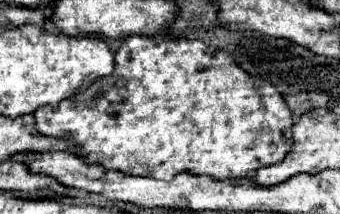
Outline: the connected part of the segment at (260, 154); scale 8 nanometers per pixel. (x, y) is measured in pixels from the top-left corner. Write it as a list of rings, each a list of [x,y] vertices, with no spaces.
[[[130,35],[122,41],[120,49],[114,55],[116,59],[116,67],[114,73],[110,77],[104,79],[96,79],[86,91],[76,93],[74,97],[68,97],[56,105],[44,105],[40,109],[34,111],[34,119],[36,119],[36,129],[48,137],[60,137],[60,139],[72,139],[72,143],[80,143],[80,147],[84,147],[84,155],[80,155],[86,163],[96,163],[102,165],[106,171],[122,171],[128,175],[150,175],[162,181],[170,181],[176,173],[180,171],[190,171],[196,175],[208,175],[214,179],[230,179],[230,177],[246,177],[250,173],[254,173],[260,167],[266,165],[274,165],[280,163],[284,159],[284,155],[288,153],[290,145],[292,145],[292,113],[286,105],[286,101],[282,99],[282,95],[276,91],[274,85],[270,85],[266,79],[262,77],[250,77],[246,71],[242,71],[234,59],[214,47],[204,45],[202,41],[190,41],[190,39],[174,39],[168,35]]]

